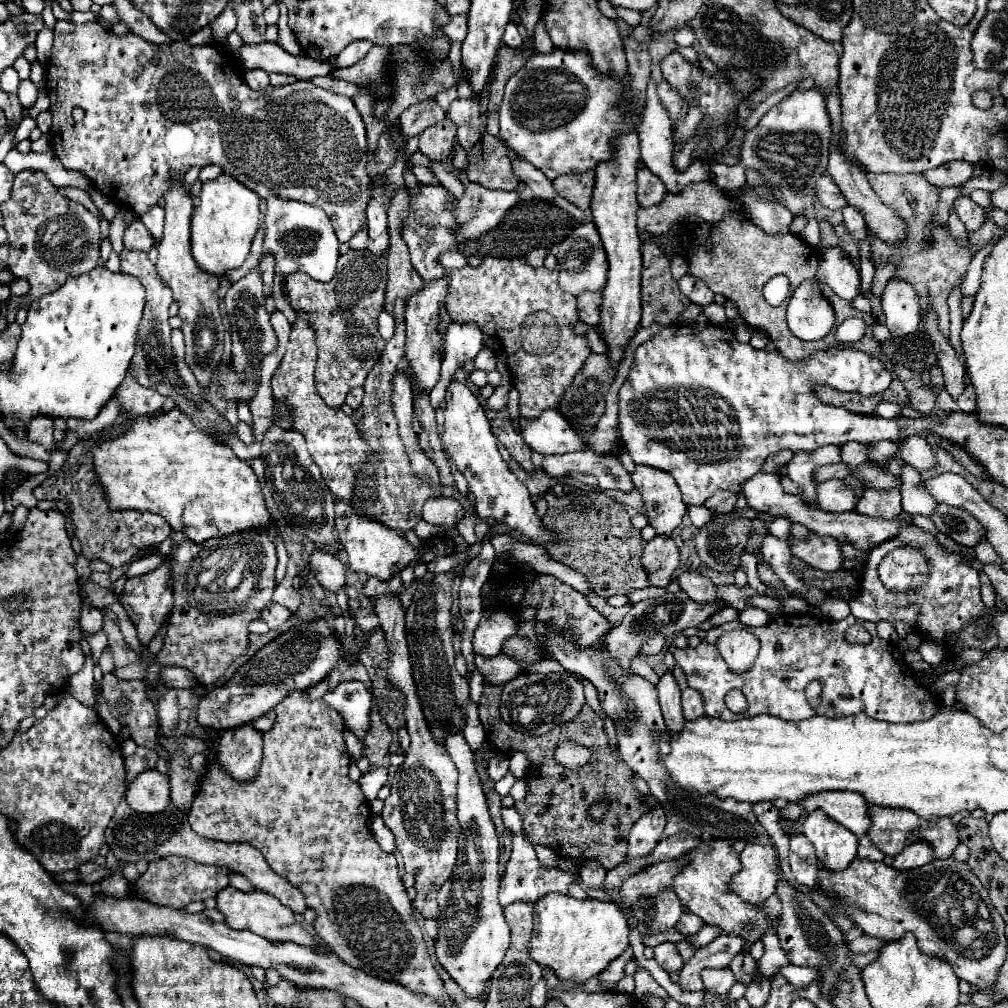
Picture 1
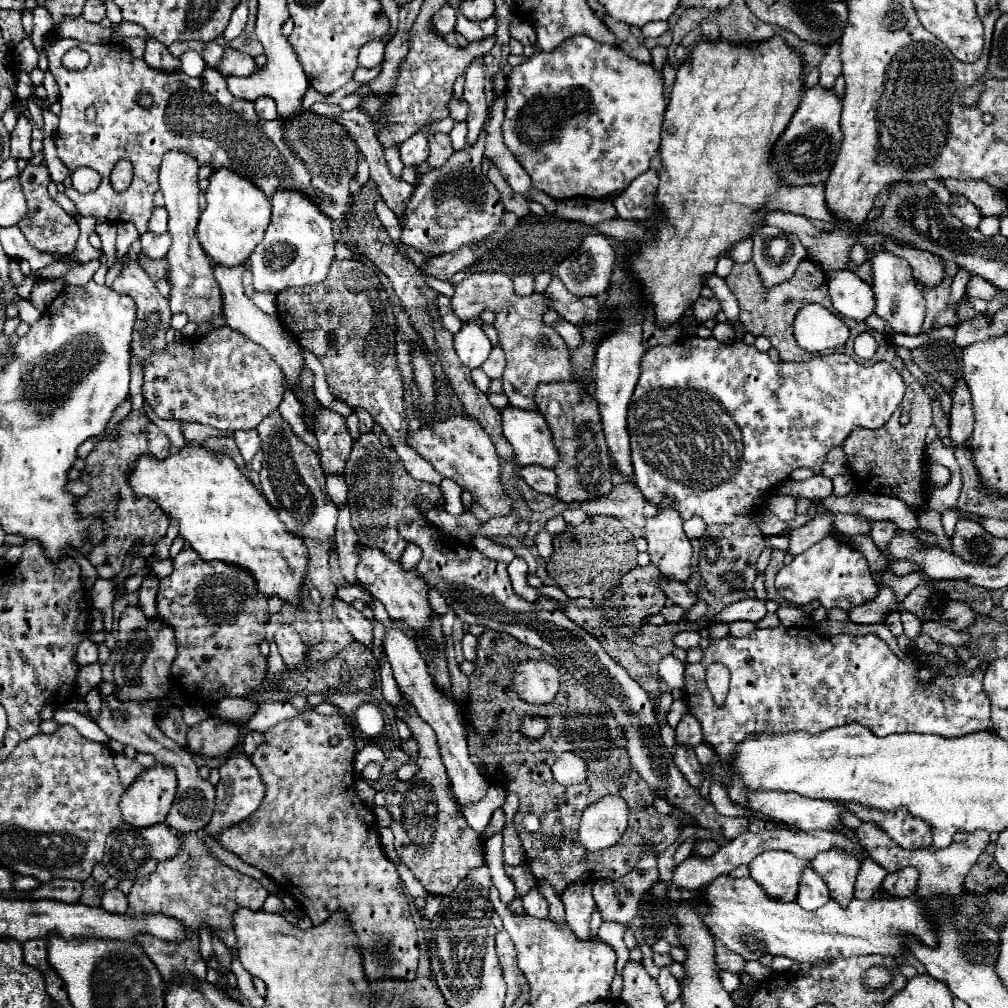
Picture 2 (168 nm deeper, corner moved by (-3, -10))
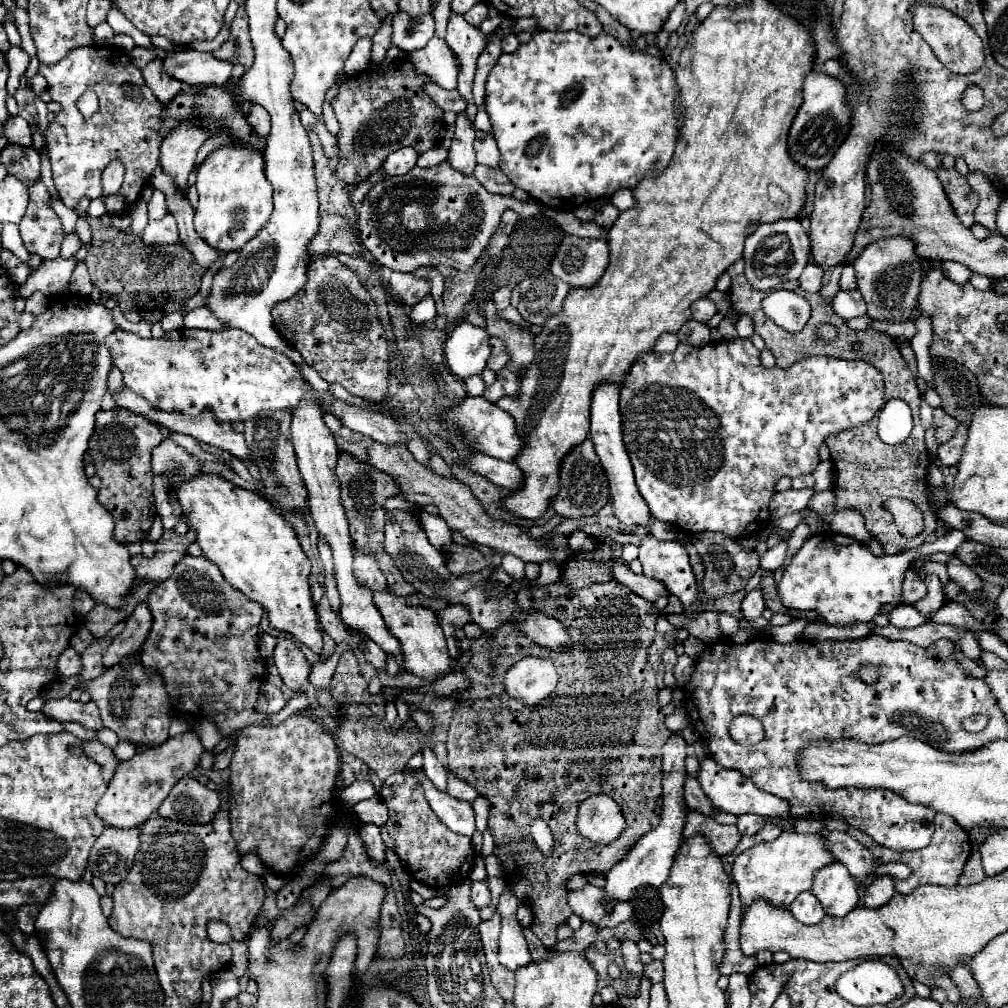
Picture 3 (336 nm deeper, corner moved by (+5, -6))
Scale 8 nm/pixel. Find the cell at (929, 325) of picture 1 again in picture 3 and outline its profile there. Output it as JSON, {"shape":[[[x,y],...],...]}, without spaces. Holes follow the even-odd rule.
{"shape":[[[958,422],[958,428],[956,428],[956,434],[944,442],[940,448],[938,448],[938,458],[944,466],[952,466],[952,464],[958,464],[960,456],[962,456],[962,448],[966,444],[966,432],[968,432],[968,426],[964,422]]]}

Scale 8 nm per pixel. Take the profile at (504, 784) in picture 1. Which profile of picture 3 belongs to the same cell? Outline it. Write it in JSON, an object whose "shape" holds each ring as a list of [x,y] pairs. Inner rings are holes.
{"shape":[[[406,768],[404,772],[408,772],[408,774],[412,774],[414,778],[418,778],[418,782],[422,784],[422,788],[424,788],[424,792],[426,792],[426,798],[428,798],[432,810],[436,812],[436,816],[438,816],[444,824],[450,826],[450,830],[454,830],[454,832],[458,832],[458,834],[472,836],[472,832],[476,830],[472,802],[452,798],[452,796],[448,796],[446,792],[438,790],[438,788],[428,780],[424,768],[418,768],[418,770]]]}

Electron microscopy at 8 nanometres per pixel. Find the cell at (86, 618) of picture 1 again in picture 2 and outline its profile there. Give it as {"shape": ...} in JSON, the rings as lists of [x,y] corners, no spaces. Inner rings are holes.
{"shape":[[[82,640],[78,650],[76,650],[76,664],[78,666],[88,666],[98,662],[98,646],[92,644],[90,640]]]}

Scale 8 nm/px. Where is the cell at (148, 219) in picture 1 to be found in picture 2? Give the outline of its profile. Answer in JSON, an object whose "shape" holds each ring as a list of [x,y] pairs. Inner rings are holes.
{"shape":[[[154,208],[152,216],[150,216],[148,230],[154,232],[154,234],[164,234],[166,232],[166,224],[168,224],[168,212],[164,208]]]}

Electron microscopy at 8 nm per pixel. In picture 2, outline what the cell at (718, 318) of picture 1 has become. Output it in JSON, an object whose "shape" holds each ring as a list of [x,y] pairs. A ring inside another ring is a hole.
{"shape":[[[724,322],[724,324],[716,324],[716,328],[712,330],[712,334],[714,334],[714,338],[716,340],[720,340],[720,342],[734,342],[734,328],[728,324],[728,322]]]}

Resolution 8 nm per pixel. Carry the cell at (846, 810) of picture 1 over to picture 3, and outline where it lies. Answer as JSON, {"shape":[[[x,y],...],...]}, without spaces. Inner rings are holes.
{"shape":[[[706,758],[704,762],[700,762],[698,780],[700,780],[700,786],[702,786],[704,794],[712,800],[714,808],[718,808],[722,812],[730,812],[730,814],[736,814],[736,816],[758,814],[758,816],[764,816],[764,818],[790,818],[790,808],[792,806],[790,806],[788,800],[784,800],[780,796],[774,796],[770,792],[758,790],[754,786],[754,782],[750,782],[746,776],[742,776],[736,770],[722,768],[720,764],[712,762],[712,758]]]}

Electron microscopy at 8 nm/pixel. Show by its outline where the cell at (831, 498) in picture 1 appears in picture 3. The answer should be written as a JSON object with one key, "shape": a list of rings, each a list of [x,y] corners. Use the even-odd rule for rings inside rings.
{"shape":[[[780,540],[774,548],[764,552],[764,556],[760,560],[760,568],[762,570],[776,570],[778,566],[784,564],[786,552],[788,552],[788,540]]]}

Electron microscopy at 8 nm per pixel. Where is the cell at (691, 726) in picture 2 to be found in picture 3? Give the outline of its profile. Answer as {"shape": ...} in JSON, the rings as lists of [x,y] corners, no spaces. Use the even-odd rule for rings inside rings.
{"shape":[[[672,734],[666,744],[662,746],[662,770],[664,770],[664,780],[662,780],[662,820],[660,826],[656,826],[652,832],[648,832],[644,838],[640,838],[634,848],[628,852],[628,856],[616,864],[608,874],[606,874],[606,886],[604,886],[604,904],[608,900],[620,902],[628,900],[632,890],[652,884],[660,886],[672,868],[674,856],[682,844],[682,828],[686,822],[686,804],[682,784],[686,778],[686,768],[684,768],[684,758],[686,758],[686,740],[680,734]]]}

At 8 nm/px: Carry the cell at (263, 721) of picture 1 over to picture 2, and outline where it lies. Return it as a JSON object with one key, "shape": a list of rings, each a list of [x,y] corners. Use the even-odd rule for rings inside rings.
{"shape":[[[250,732],[250,734],[246,736],[246,740],[244,740],[244,748],[242,748],[242,752],[244,752],[246,756],[250,756],[250,754],[258,748],[260,742],[262,742],[262,734],[260,734],[260,732]]]}

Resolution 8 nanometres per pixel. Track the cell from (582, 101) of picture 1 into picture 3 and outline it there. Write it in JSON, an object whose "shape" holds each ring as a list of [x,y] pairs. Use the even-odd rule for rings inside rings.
{"shape":[[[534,32],[530,42],[520,44],[520,48],[516,52],[502,54],[498,58],[498,62],[494,64],[494,68],[488,74],[488,82],[486,82],[486,112],[492,122],[492,136],[496,138],[500,154],[502,154],[500,170],[510,178],[510,182],[516,188],[522,188],[524,192],[528,192],[532,198],[540,200],[542,204],[562,208],[562,210],[580,206],[586,200],[610,196],[622,188],[632,190],[640,178],[648,176],[650,172],[660,172],[672,158],[674,142],[676,142],[678,130],[680,130],[680,122],[676,120],[680,114],[680,110],[676,108],[676,90],[678,90],[678,86],[674,80],[674,72],[670,70],[666,60],[650,56],[650,54],[634,52],[630,48],[622,48],[616,42],[616,38],[612,38],[610,34],[602,32],[596,38],[588,38],[580,32]]]}

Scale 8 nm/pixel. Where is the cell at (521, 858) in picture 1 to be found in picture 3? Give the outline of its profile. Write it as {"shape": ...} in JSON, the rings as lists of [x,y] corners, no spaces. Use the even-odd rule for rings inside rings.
{"shape":[[[586,884],[584,890],[572,890],[568,894],[568,904],[584,921],[592,921],[602,928],[614,928],[618,922],[624,922],[632,914],[632,906],[628,902],[622,902],[616,906],[614,914],[606,914],[602,906],[602,888],[594,888],[592,884]]]}

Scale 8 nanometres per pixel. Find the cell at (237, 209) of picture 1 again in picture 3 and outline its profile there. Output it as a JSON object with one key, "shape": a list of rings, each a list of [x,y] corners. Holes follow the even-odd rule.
{"shape":[[[224,146],[212,152],[198,166],[198,208],[194,214],[194,228],[220,252],[238,252],[250,242],[272,214],[272,186],[264,176],[264,158],[244,146]]]}

